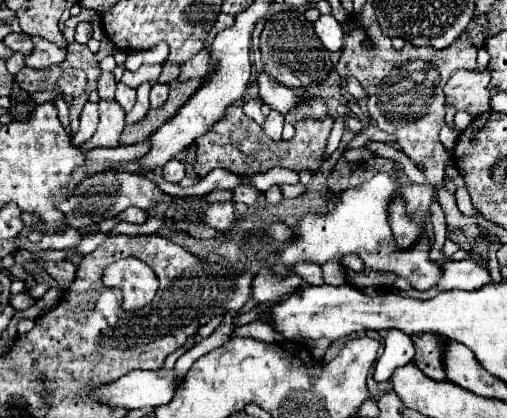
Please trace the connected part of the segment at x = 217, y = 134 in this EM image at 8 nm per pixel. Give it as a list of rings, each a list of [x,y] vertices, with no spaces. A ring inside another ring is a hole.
[[[232,105],[226,109],[222,121],[218,121],[214,129],[210,129],[210,133],[198,137],[196,141],[198,157],[196,157],[194,171],[198,175],[208,175],[216,167],[224,167],[236,175],[252,175],[252,173],[266,171],[270,167],[286,167],[286,169],[294,169],[296,173],[300,173],[302,169],[316,171],[318,161],[326,149],[326,139],[332,131],[332,123],[334,121],[328,115],[322,121],[302,119],[296,125],[296,133],[290,141],[272,141],[270,137],[264,135],[264,131],[256,121],[250,121],[250,117],[244,115],[242,107]]]

